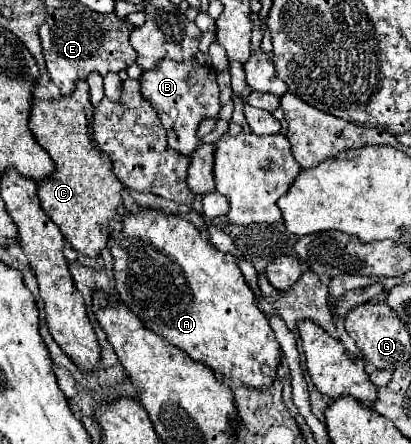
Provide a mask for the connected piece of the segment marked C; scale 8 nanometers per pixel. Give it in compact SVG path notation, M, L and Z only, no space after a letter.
M80 81L76 83L76 91L68 97L50 99L50 101L32 101L32 119L30 129L34 133L36 143L52 157L54 161L54 173L38 183L38 195L42 209L48 213L48 217L60 227L62 235L68 239L68 243L82 255L96 257L108 241L108 225L112 219L118 217L118 207L122 207L122 183L112 173L112 163L108 155L100 149L96 149L96 143L92 139L92 103L88 95L88 83Z

